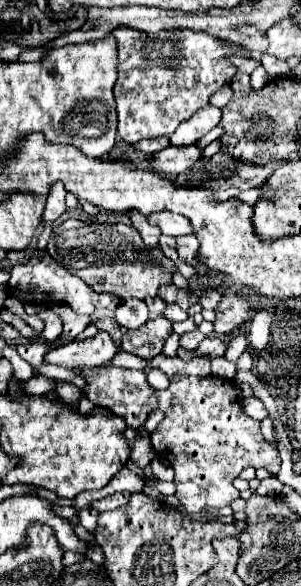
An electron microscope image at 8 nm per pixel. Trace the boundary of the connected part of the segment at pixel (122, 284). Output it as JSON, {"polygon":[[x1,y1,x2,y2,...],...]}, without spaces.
{"polygon":[[69,218,53,228,47,250,51,258,67,268,67,272,83,278,97,292,111,292,125,298,153,298,163,284,173,282,173,262,161,252,159,246,147,248,139,232,127,224,107,222,83,222]]}

